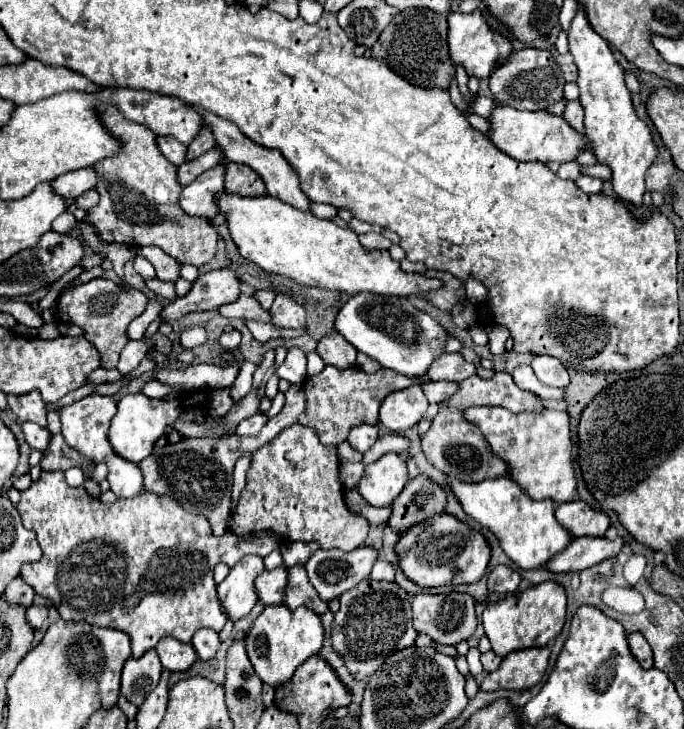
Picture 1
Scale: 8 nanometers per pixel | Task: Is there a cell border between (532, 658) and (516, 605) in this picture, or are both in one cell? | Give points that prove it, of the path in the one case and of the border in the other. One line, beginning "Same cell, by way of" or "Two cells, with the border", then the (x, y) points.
Two cells, with the border (502, 658), (505, 658), (507, 655), (509, 655), (509, 653), (514, 653), (518, 650), (549, 646)

